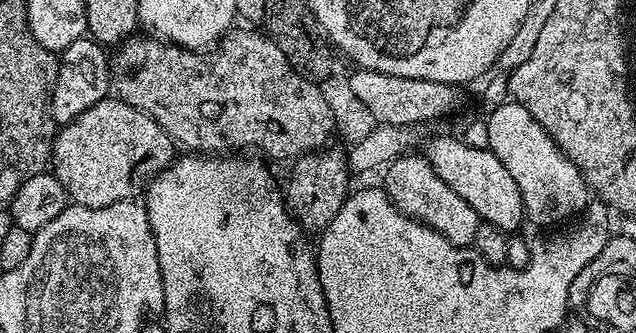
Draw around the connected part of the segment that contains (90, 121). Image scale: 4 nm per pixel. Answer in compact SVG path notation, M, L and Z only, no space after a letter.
M110 95L95 103L95 107L87 107L83 115L56 130L51 141L51 172L59 179L59 183L63 183L66 198L72 204L92 209L111 207L111 203L127 201L134 196L133 176L140 165L147 177L156 175L175 160L173 149L175 150L175 143L165 134L163 127L155 123L153 117Z

